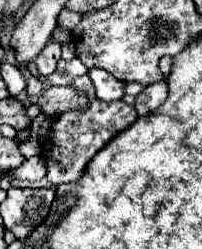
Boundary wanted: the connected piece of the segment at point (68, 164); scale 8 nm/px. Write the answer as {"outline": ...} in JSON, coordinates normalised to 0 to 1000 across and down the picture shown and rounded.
{"outline":[[[391,305],[361,321],[371,353],[431,369],[441,402],[450,402],[450,434],[431,450],[411,450],[401,466],[381,450],[332,450],[332,458],[302,458],[292,482],[282,482],[282,458],[272,466],[243,466],[243,458],[193,458],[163,498],[153,498],[153,538],[124,566],[89,570],[89,578],[163,566],[163,570],[223,570],[233,562],[233,538],[252,522],[252,562],[223,570],[223,651],[233,651],[233,707],[243,707],[243,731],[262,747],[292,747],[292,739],[332,739],[332,731],[371,731],[381,715],[401,715],[401,683],[421,683],[431,651],[550,562],[569,554],[569,538],[609,530],[619,514],[639,514],[668,482],[678,482],[678,442],[619,410],[510,410],[470,386],[470,345],[450,329],[441,305]]]}

